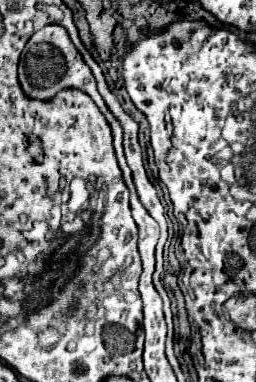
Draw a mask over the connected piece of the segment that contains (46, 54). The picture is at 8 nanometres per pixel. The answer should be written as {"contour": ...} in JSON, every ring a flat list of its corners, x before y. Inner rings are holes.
{"contour":[[48,24,42,30,32,34,32,38,28,40,28,44,22,52,22,60,20,60,20,66,18,66,18,76,20,76,20,84,22,84,24,94,30,96,30,98,50,100,56,92,60,92,64,88,80,88,88,96,92,96,92,100,98,104,98,108,102,110,104,116,110,112,106,102,102,102,100,92,96,90,96,80,94,80,90,68,82,60,82,54,76,50,76,46,72,44,66,28,60,26,60,24,58,26]]}

